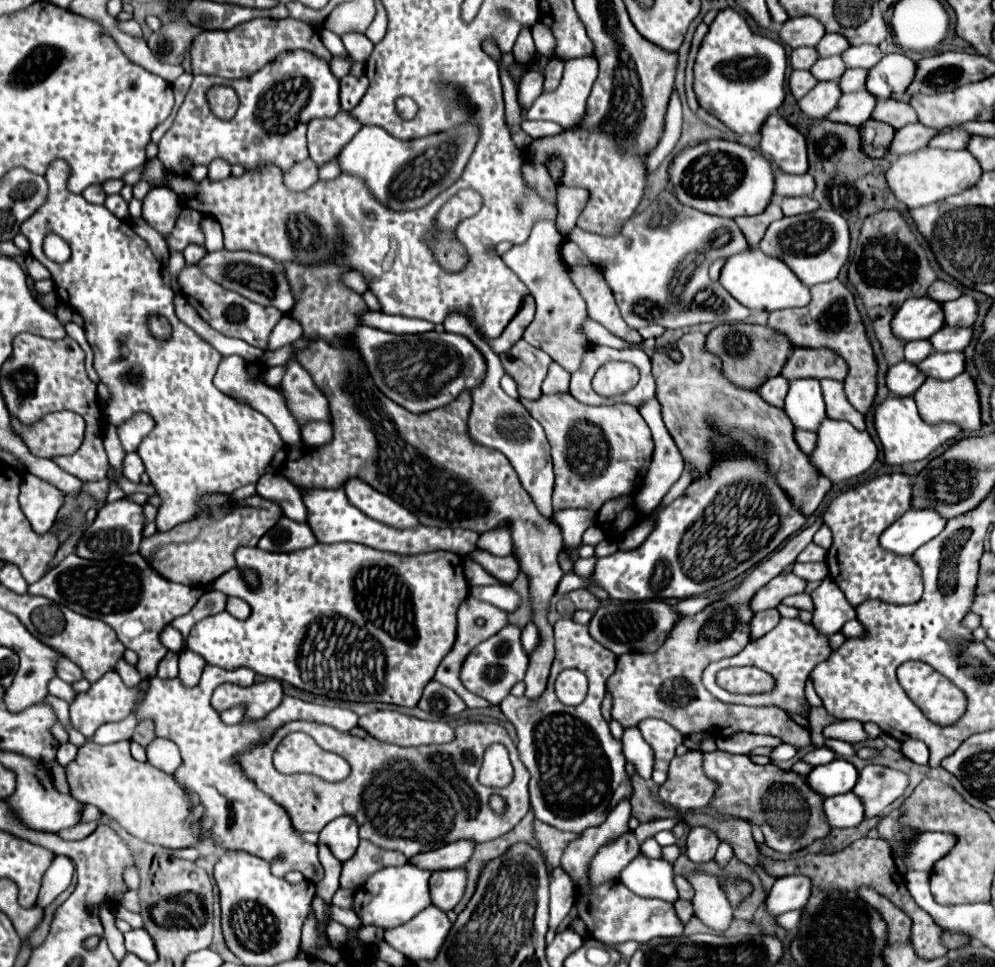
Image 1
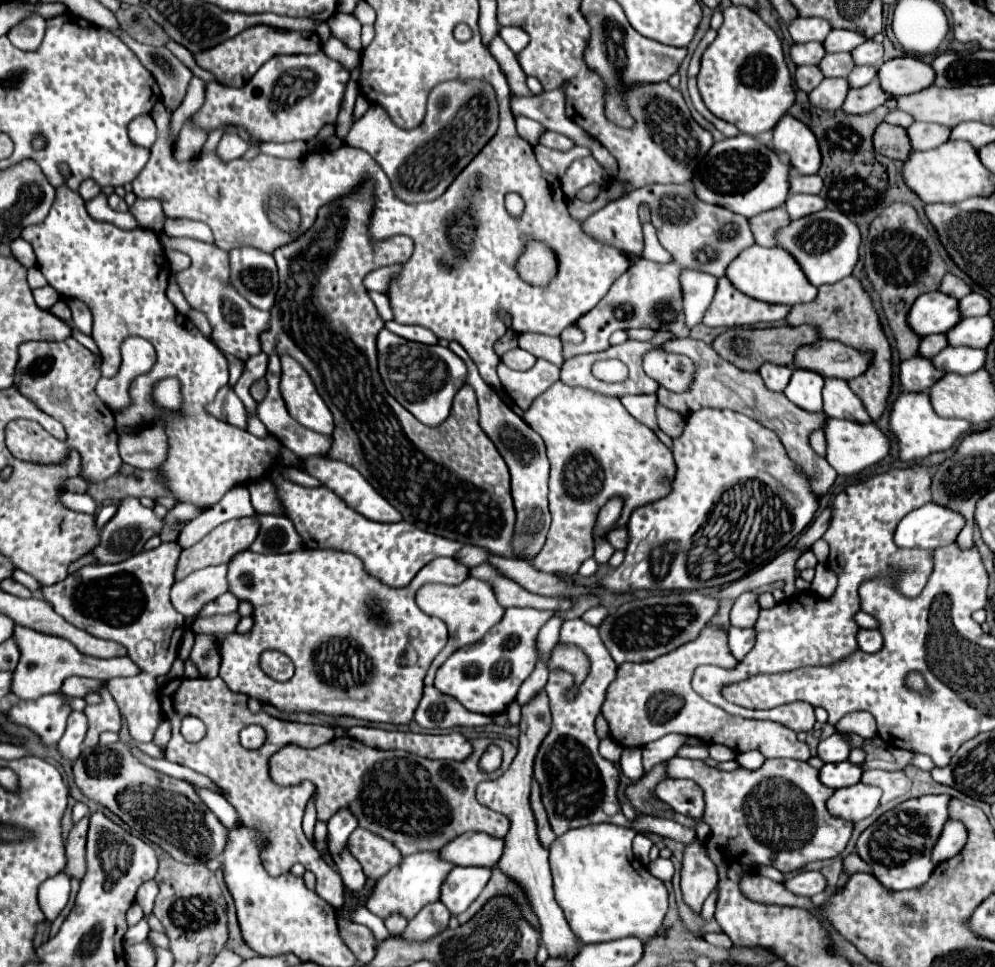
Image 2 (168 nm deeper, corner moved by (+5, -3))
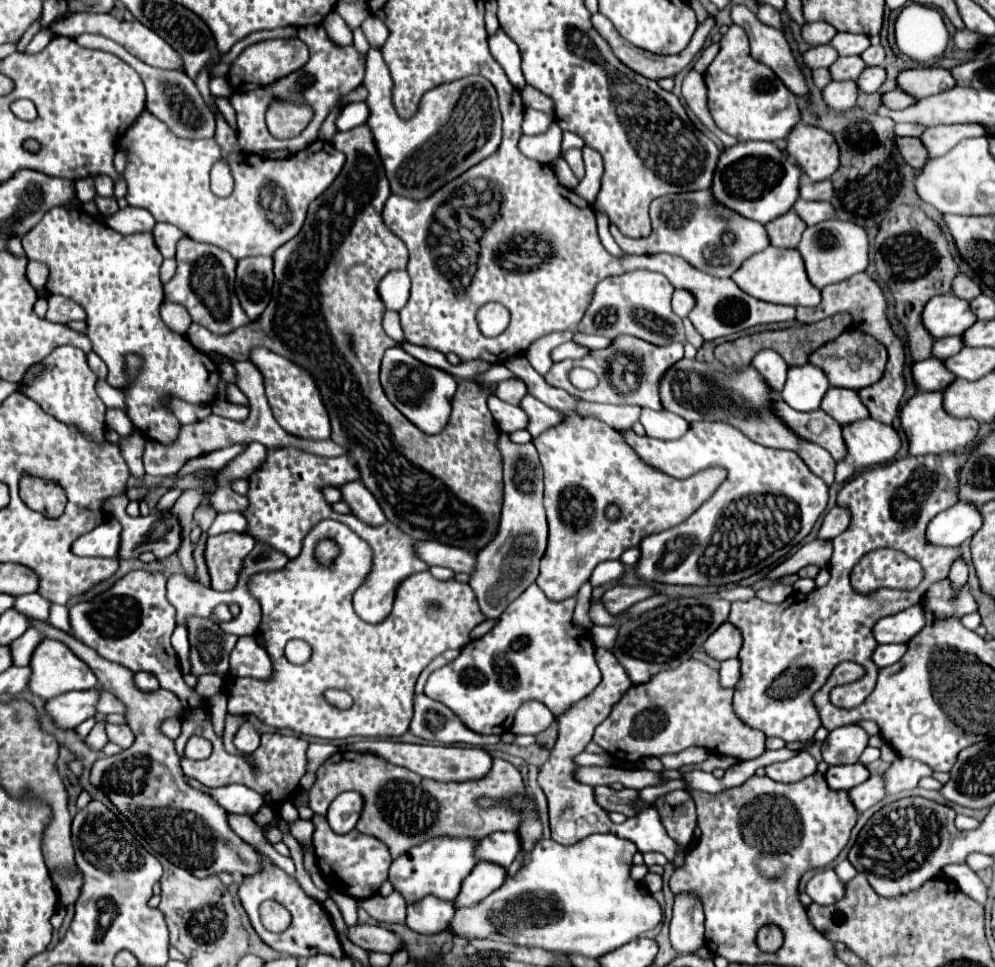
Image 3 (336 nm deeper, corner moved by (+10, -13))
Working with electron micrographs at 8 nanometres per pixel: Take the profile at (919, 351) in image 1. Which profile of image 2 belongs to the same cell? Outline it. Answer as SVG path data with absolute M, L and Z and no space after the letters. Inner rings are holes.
M928 335L928 337L922 337L920 339L920 345L918 345L918 355L922 355L922 357L934 357L934 355L938 355L944 347L946 347L948 343L946 343L946 335Z

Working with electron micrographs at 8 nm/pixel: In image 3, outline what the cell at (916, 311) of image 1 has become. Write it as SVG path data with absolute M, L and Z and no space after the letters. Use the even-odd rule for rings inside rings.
M953 293L933 297L923 309L923 325L935 339L963 335L975 321L977 317L971 313L969 301Z

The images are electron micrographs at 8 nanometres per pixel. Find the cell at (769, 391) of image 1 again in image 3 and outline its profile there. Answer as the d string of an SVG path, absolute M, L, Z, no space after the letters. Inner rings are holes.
M763 349L761 353L757 353L757 357L753 357L751 363L767 379L771 389L781 393L787 377L787 365L783 357L779 357L779 353L773 353L773 349Z

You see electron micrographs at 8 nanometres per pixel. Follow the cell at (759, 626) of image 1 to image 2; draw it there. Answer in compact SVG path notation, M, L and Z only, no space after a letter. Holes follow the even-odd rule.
M730 627L728 631L728 643L730 643L730 651L732 655L742 661L744 655L754 647L754 627L750 629L738 629L738 627Z

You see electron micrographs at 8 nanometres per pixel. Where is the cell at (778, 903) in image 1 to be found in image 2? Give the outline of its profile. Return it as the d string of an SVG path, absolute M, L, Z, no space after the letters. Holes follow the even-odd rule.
M802 871L802 873L794 875L792 879L784 881L784 887L786 887L790 893L794 893L794 895L812 897L812 895L824 891L826 879L822 877L820 871Z

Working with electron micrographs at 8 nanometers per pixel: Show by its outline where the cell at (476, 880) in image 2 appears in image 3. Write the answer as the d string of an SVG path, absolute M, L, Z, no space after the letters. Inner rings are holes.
M479 861L475 869L465 879L461 893L455 899L455 909L471 907L485 899L489 893L499 889L505 883L507 871L501 865L493 865L491 861Z

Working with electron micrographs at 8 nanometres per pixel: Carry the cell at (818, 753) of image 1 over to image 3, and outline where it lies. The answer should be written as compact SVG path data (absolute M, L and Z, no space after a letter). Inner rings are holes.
M855 723L843 725L829 733L829 737L823 741L821 753L829 765L857 763L863 749L867 747L867 741L869 741L869 735L865 733L863 727Z

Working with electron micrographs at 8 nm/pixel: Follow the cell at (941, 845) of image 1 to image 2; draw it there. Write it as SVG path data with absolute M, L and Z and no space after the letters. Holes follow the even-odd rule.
M947 821L934 849L932 849L932 861L942 863L946 859L952 859L964 845L966 845L968 832L960 821Z

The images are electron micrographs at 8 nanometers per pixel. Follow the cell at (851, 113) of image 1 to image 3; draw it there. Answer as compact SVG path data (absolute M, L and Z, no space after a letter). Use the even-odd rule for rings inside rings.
M895 89L895 91L889 91L883 95L883 105L889 109L907 109L913 103L917 103L917 99L909 93L905 93L903 89Z

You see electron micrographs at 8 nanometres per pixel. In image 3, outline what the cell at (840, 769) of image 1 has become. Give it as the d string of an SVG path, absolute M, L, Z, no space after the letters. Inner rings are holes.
M853 763L853 765L829 767L825 773L825 779L831 789L853 789L855 785L861 785L869 775L871 773L865 765Z

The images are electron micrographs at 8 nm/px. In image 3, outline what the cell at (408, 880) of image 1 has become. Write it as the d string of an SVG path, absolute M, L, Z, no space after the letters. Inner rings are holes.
M433 837L433 841L415 845L395 859L389 869L389 881L393 883L395 891L399 891L407 899L407 903L415 903L425 895L453 901L461 891L461 883L465 881L465 877L479 863L479 859L475 857L477 845L477 837Z

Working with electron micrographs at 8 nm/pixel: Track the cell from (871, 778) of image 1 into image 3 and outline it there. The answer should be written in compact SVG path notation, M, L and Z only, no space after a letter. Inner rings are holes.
M897 759L891 763L891 767L885 771L885 783L887 793L901 793L905 789L917 787L919 779L933 775L933 769L923 765L921 761L913 759Z

